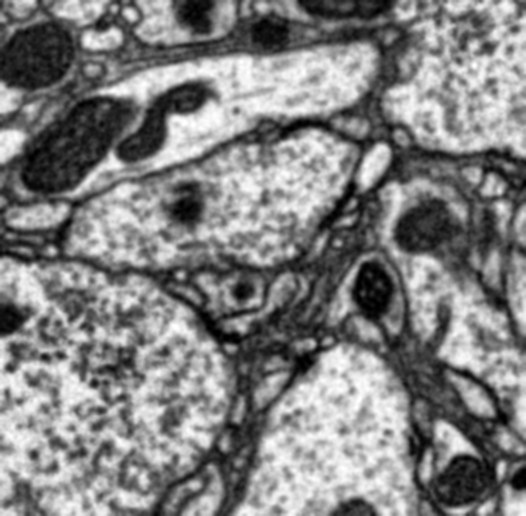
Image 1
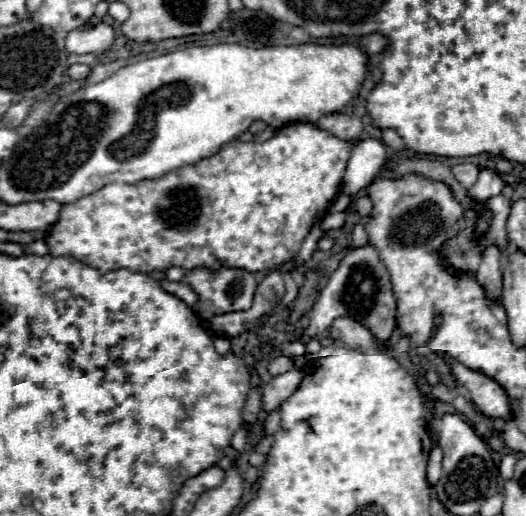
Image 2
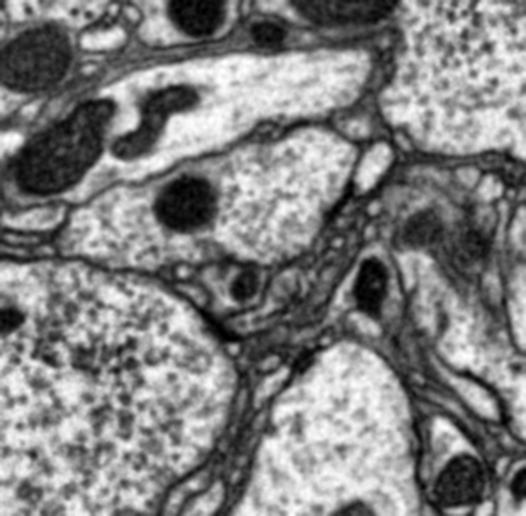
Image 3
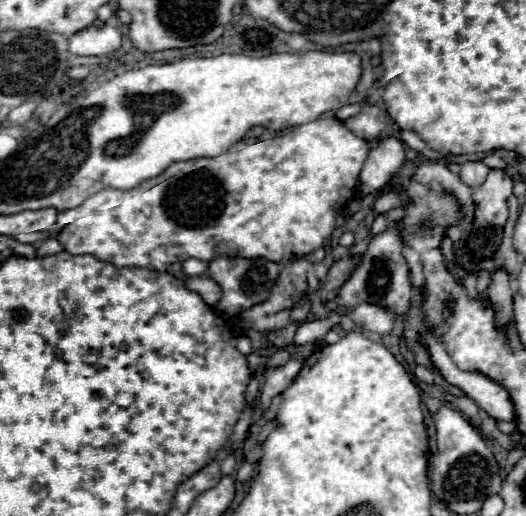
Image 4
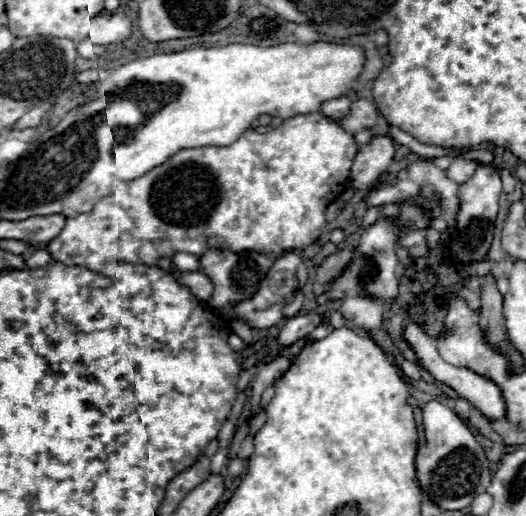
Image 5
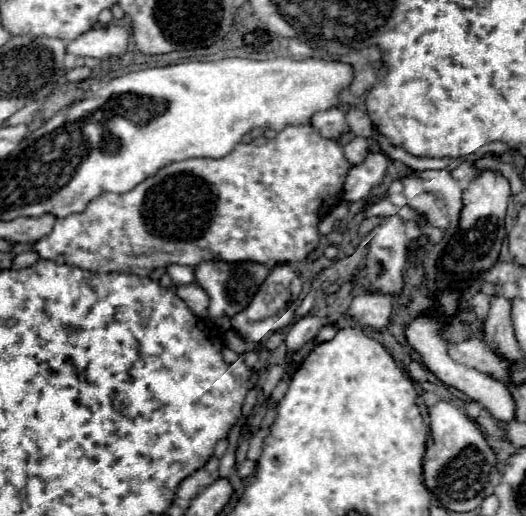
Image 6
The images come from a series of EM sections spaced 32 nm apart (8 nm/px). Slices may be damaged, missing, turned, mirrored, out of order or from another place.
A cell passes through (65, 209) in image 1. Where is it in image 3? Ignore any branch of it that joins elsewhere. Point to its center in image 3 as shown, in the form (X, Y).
(47, 219)

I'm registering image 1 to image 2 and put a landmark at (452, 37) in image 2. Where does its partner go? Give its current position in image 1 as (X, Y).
(463, 30)

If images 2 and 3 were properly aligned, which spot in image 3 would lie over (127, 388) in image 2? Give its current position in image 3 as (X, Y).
(118, 390)

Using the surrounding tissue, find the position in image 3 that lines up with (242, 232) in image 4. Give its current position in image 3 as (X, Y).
(233, 235)

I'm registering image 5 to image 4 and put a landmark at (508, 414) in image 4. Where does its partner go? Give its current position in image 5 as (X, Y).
(498, 410)

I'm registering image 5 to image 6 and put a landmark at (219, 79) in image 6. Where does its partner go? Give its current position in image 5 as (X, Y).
(226, 66)

